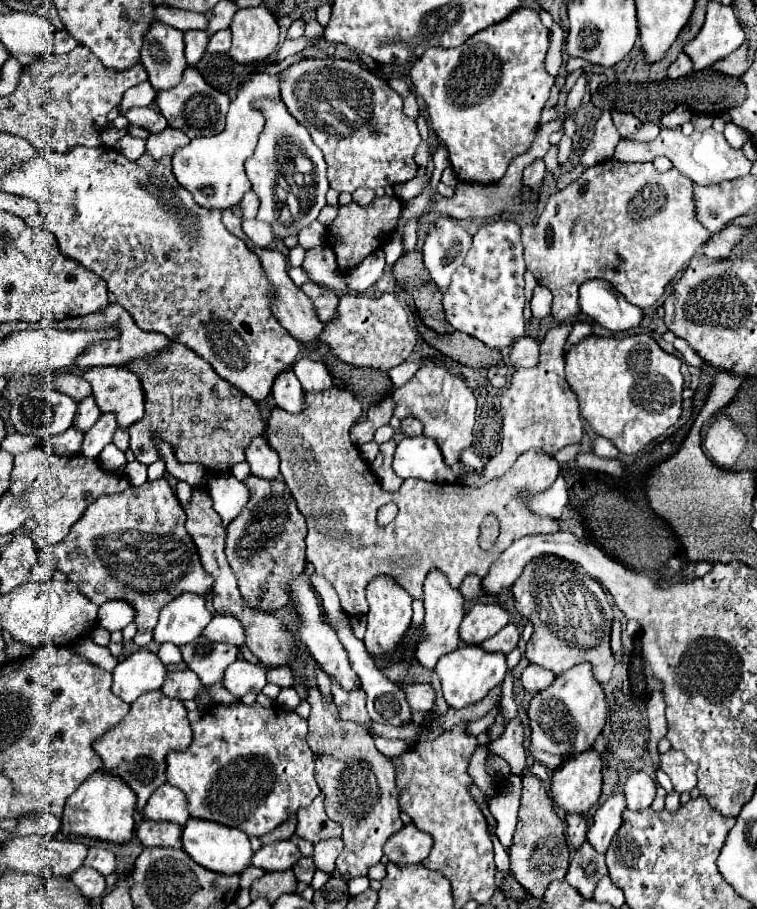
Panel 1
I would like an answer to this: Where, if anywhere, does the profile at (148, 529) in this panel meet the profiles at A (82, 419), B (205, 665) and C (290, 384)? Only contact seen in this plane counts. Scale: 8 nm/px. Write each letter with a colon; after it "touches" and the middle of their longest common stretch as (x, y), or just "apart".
A: apart
B: apart
C: apart

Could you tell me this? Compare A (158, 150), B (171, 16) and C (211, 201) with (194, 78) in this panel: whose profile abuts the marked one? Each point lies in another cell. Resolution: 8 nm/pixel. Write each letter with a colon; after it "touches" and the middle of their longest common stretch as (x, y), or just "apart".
A: touches (180, 130)
B: apart
C: touches (221, 130)

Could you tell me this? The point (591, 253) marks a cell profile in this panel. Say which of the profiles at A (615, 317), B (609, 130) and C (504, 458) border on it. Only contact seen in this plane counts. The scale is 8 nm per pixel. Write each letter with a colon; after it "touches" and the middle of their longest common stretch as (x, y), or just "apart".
A: touches (612, 286)
B: touches (599, 162)
C: touches (564, 321)

